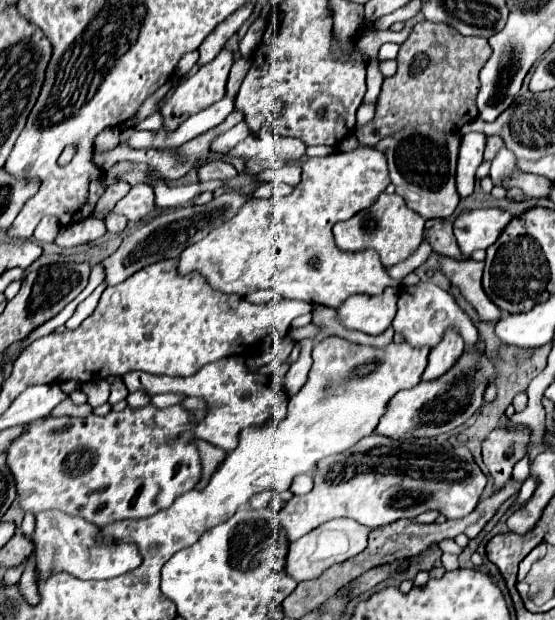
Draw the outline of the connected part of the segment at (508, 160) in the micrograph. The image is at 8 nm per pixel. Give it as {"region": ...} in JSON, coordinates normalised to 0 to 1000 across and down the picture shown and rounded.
{"region":[[[912,235],[890,252],[886,271],[883,271],[883,284],[886,284],[894,300],[901,300],[901,281],[908,281],[908,274],[915,274],[915,268],[923,268],[923,261],[930,261],[930,255],[923,252],[923,245]]]}

